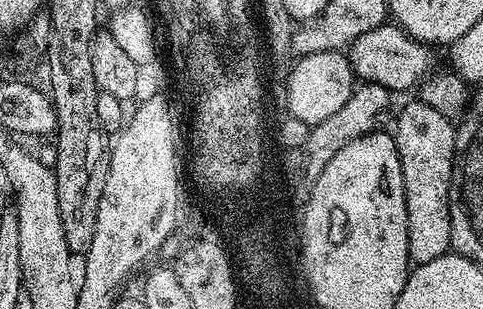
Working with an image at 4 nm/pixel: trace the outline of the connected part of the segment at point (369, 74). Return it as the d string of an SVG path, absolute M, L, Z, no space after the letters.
M385 23L366 31L366 35L358 35L354 39L346 56L352 62L352 71L361 82L381 85L390 91L396 89L412 89L433 72L433 50L422 41L416 41L395 23Z

